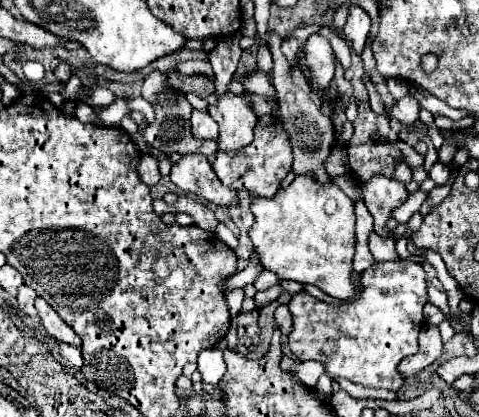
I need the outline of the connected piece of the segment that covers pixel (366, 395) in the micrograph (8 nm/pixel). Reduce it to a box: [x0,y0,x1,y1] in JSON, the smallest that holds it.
[332,377,396,401]

